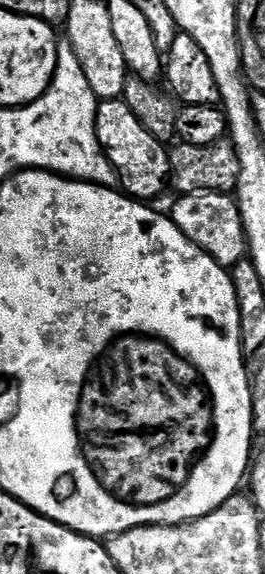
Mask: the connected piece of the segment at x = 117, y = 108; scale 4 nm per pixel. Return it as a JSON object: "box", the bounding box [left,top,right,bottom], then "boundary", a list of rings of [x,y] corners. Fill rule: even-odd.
{"box":[96,98,172,204],"boundary":[[[105,98],[96,108],[96,131],[98,144],[104,155],[110,160],[118,179],[118,186],[130,198],[145,204],[151,203],[170,186],[172,173],[168,156],[169,147],[165,143],[154,140],[146,128],[142,128],[138,116],[130,112],[130,108],[120,98]]]}

